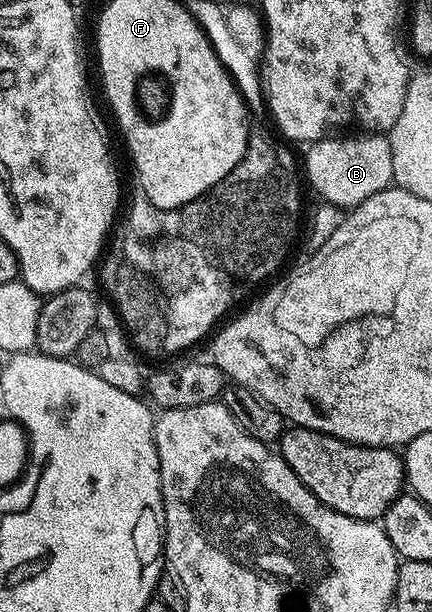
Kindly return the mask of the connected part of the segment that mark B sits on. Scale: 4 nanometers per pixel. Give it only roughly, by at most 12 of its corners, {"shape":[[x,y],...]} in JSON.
{"shape":[[382,133],[309,144],[304,179],[353,209],[394,183]]}

